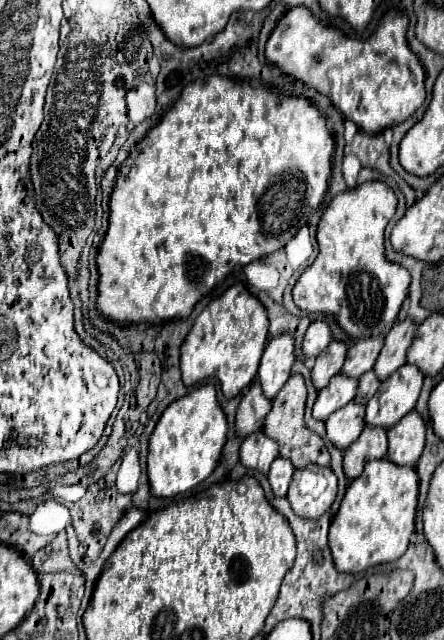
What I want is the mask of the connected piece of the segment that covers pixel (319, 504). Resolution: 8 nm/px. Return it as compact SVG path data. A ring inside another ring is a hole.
M309 464L309 468L299 468L289 484L287 500L297 516L315 520L323 516L337 494L337 476L331 468Z

